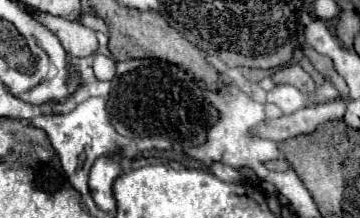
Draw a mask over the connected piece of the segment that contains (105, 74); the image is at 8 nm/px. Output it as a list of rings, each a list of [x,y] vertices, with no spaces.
[[[95,55],[95,77],[101,81],[109,81],[115,75],[115,61],[105,55]]]

